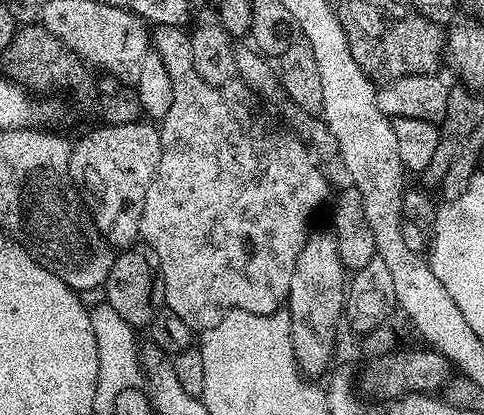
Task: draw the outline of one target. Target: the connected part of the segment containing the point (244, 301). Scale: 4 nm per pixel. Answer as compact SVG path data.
M181 25L159 26L153 31L152 46L164 60L164 68L172 79L172 108L160 119L160 164L154 173L152 184L148 184L148 196L144 196L144 216L140 216L140 238L150 246L156 256L160 256L160 268L164 280L165 309L171 310L188 328L195 332L203 332L216 328L226 314L233 310L243 310L256 314L274 314L281 311L286 304L286 297L292 284L292 272L296 272L296 260L304 248L306 239L311 237L310 217L322 206L326 198L326 178L322 170L310 159L306 146L298 138L293 138L282 126L277 126L270 119L268 111L262 107L263 99L249 86L239 85L238 98L234 98L233 89L213 86L202 79L196 72L196 64L192 64L192 44L190 34Z

